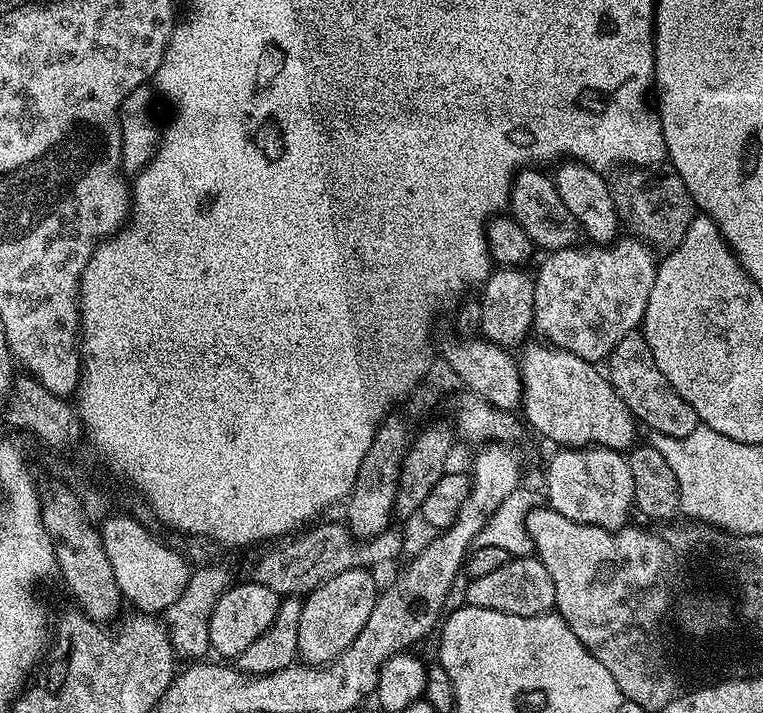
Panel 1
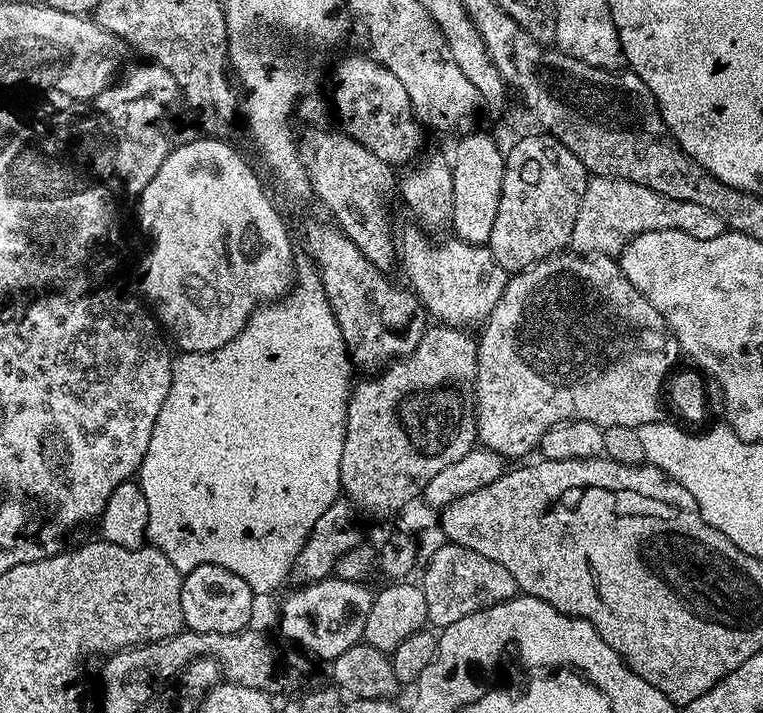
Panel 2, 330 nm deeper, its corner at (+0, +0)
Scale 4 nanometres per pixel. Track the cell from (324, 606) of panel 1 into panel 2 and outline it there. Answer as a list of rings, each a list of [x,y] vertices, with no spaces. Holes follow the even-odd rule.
[[[432,326],[409,356],[394,360],[369,380],[355,385],[346,410],[346,438],[342,442],[340,488],[361,513],[392,516],[424,491],[426,482],[445,466],[451,466],[477,443],[476,375],[478,343],[471,331],[447,326]]]

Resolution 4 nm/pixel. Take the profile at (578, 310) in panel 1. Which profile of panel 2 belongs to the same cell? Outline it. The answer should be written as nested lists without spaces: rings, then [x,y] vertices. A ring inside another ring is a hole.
[[[592,176],[586,194],[582,194],[582,206],[578,206],[571,247],[580,254],[616,258],[638,234],[675,228],[694,238],[718,238],[718,234],[726,231],[722,218],[706,210],[706,206],[675,200],[658,194],[658,190],[638,186],[638,182],[626,182],[613,176]]]

